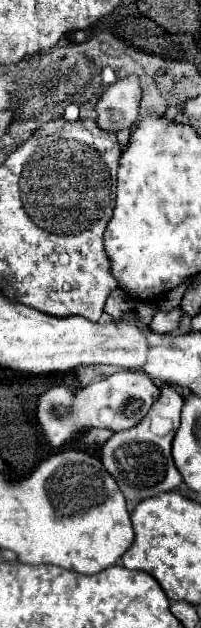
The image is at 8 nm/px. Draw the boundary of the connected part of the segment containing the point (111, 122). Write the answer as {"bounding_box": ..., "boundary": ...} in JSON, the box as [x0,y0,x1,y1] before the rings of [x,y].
{"bounding_box":[98,75,142,133],"boundary":[[[128,75],[124,79],[118,79],[114,85],[110,85],[98,105],[98,125],[106,131],[118,133],[126,127],[130,127],[130,123],[136,119],[138,115],[138,107],[142,101],[142,83],[138,75]]]}

